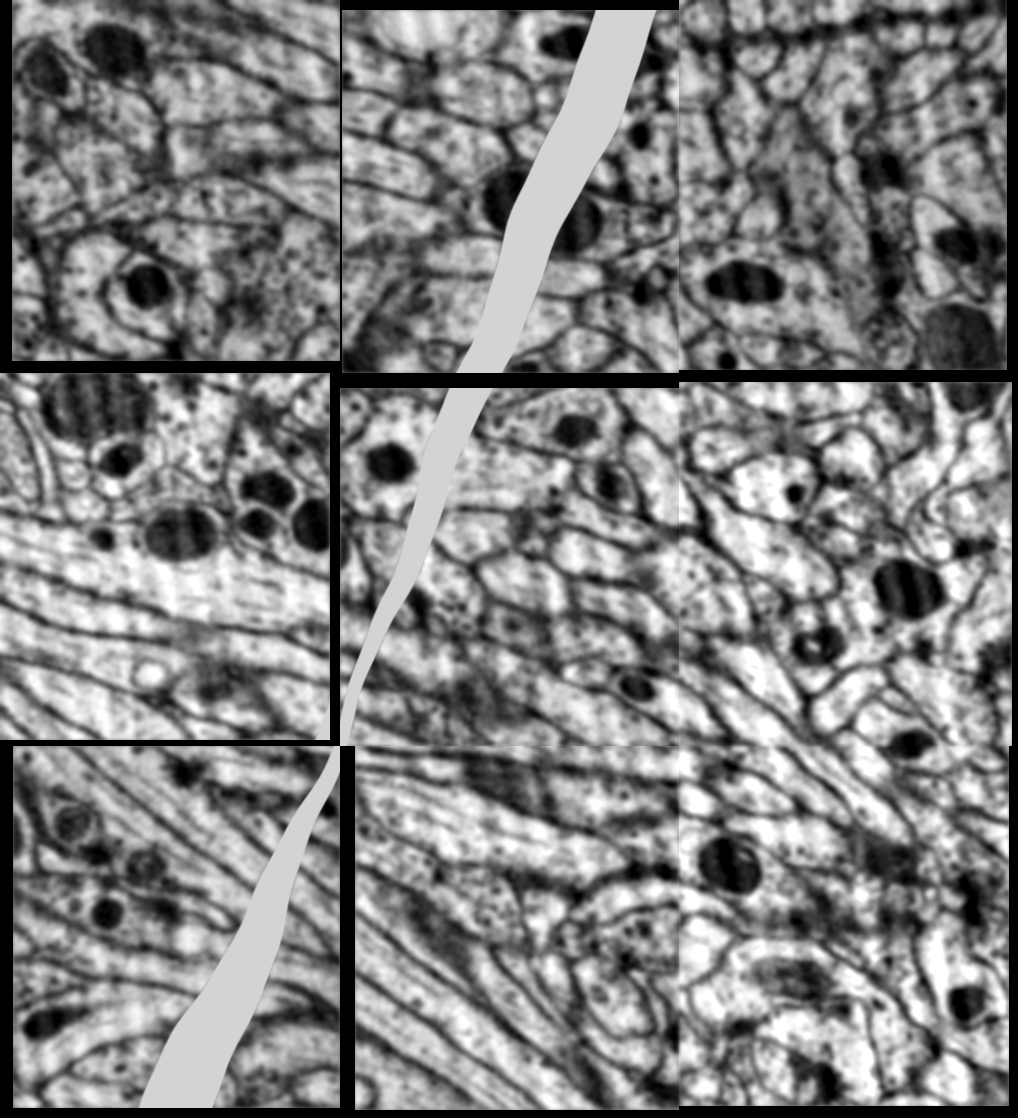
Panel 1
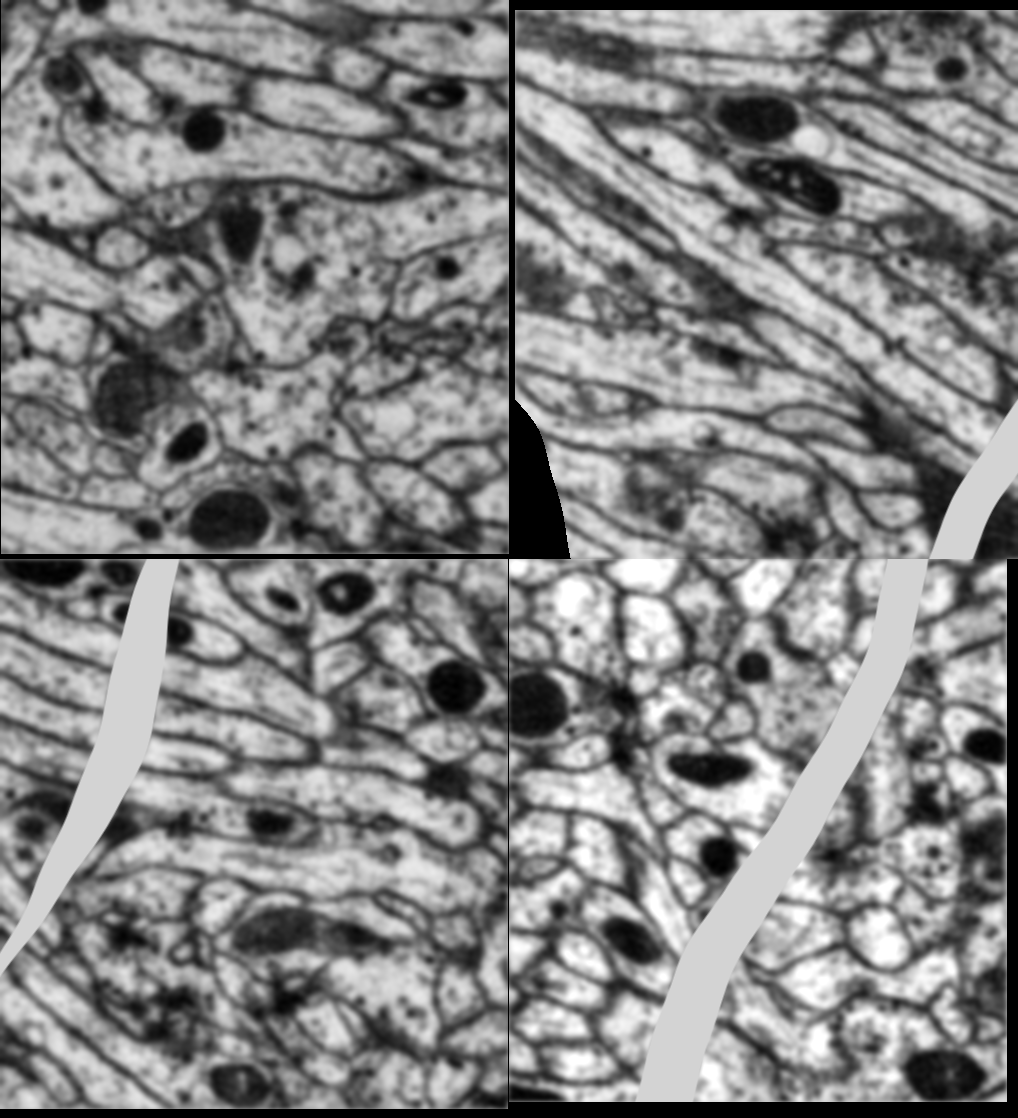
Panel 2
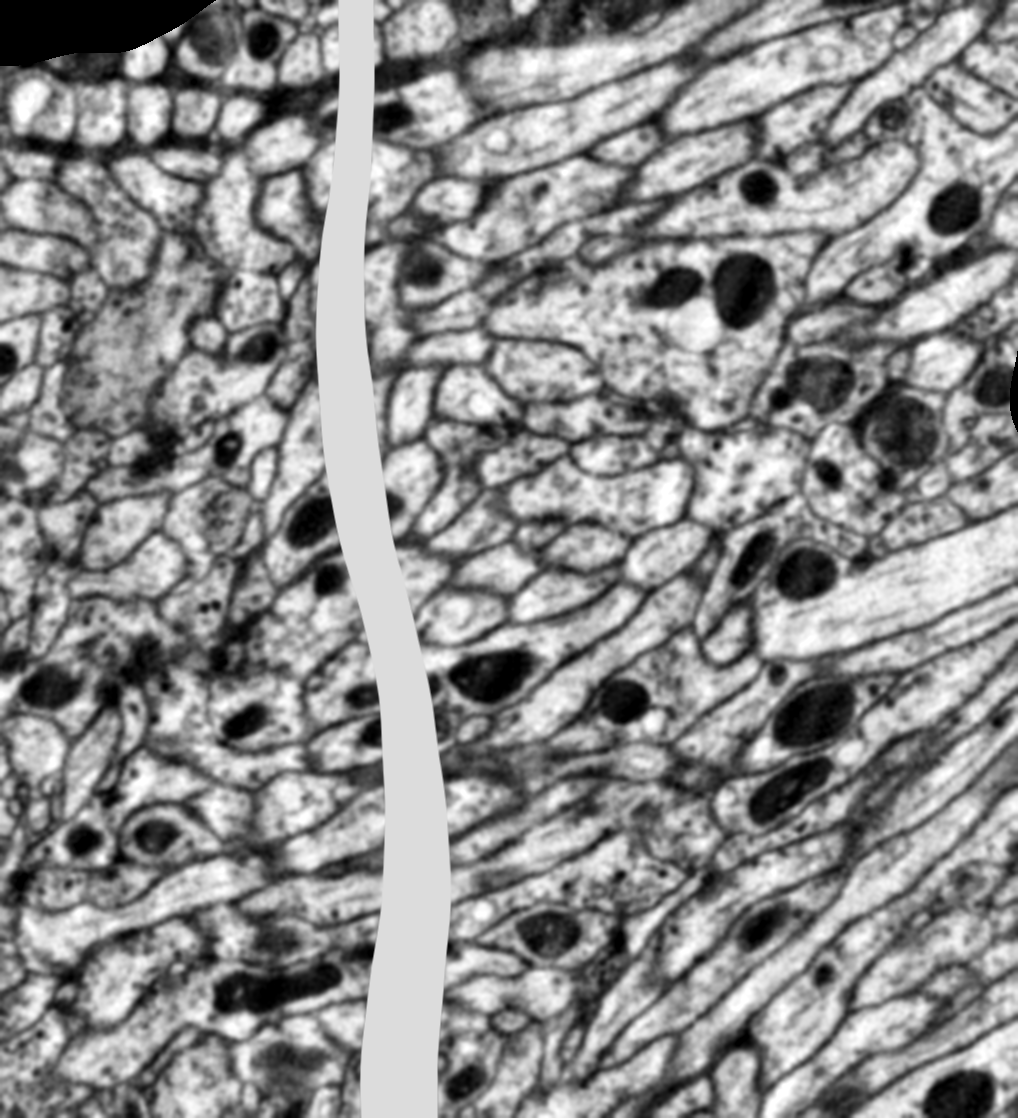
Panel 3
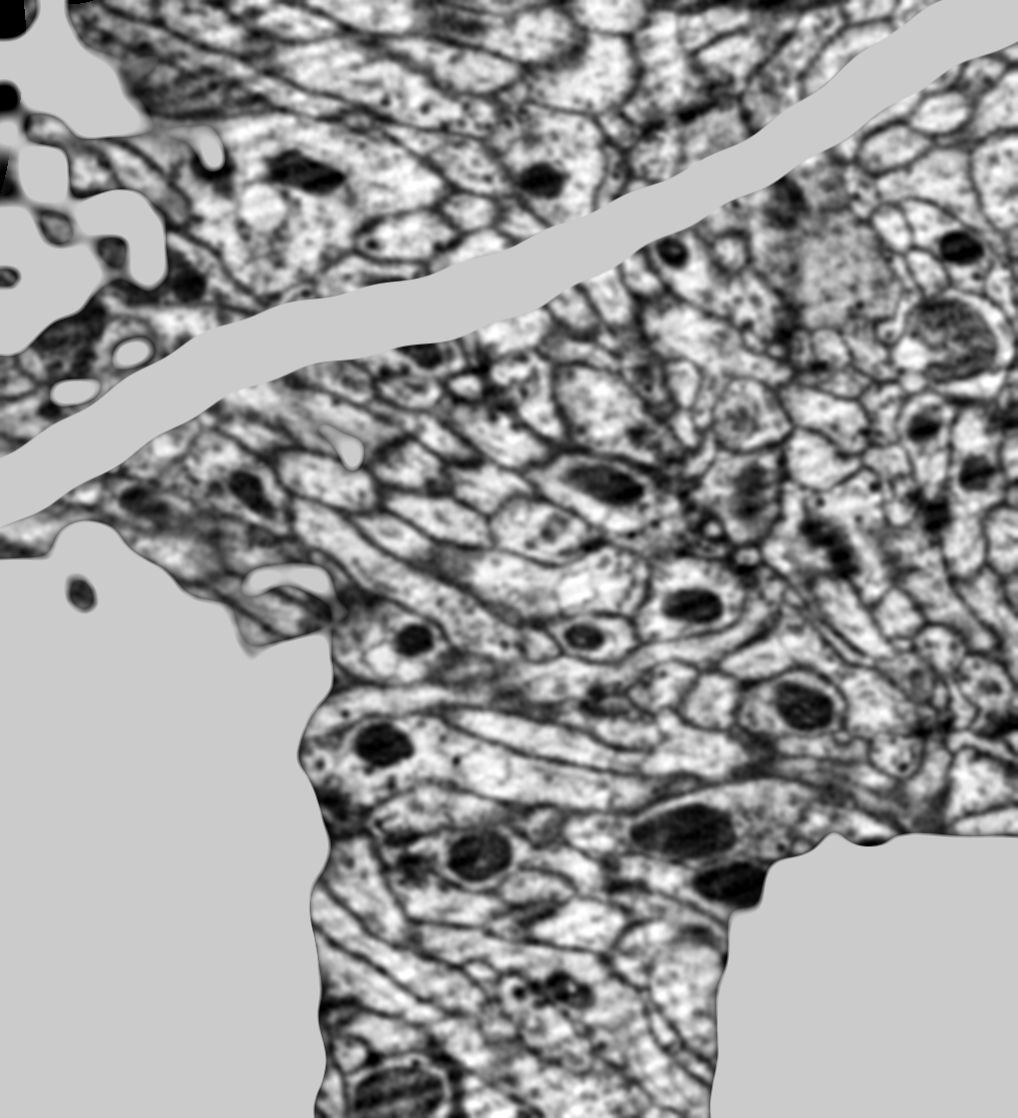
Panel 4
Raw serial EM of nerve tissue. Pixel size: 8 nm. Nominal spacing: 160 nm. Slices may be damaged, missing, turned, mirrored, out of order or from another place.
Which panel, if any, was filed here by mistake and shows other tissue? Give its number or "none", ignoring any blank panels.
none

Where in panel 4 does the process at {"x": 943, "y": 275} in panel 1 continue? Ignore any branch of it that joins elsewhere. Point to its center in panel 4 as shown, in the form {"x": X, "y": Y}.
{"x": 924, "y": 270}

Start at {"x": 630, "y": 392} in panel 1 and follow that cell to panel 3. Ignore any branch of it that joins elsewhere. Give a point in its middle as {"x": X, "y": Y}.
{"x": 412, "y": 405}

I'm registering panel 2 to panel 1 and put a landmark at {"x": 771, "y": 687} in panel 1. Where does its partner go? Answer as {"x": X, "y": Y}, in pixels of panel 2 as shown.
{"x": 317, "y": 628}

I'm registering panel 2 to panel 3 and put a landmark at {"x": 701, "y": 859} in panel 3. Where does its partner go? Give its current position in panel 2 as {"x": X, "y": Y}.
{"x": 882, "y": 238}

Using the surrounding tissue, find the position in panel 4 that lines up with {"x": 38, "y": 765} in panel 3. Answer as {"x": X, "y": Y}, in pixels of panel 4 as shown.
{"x": 919, "y": 633}

